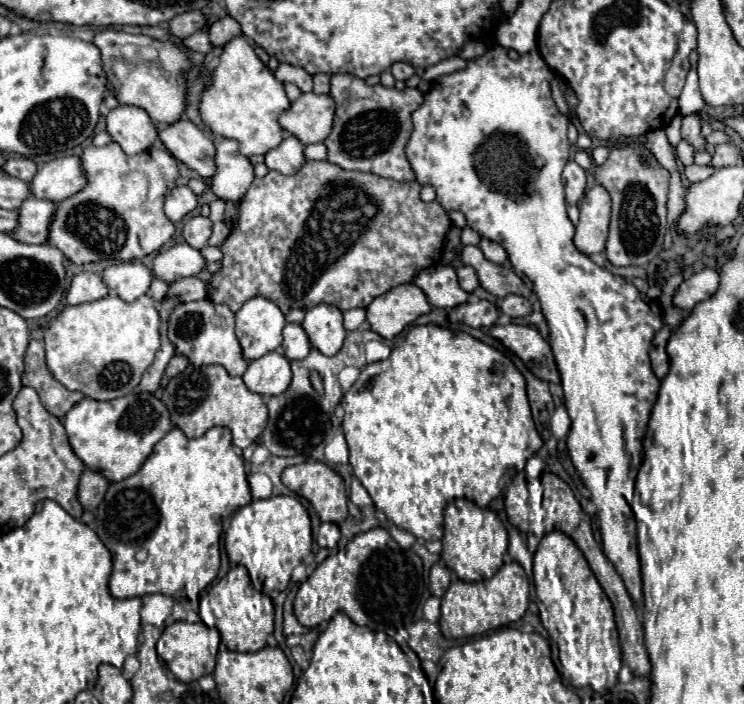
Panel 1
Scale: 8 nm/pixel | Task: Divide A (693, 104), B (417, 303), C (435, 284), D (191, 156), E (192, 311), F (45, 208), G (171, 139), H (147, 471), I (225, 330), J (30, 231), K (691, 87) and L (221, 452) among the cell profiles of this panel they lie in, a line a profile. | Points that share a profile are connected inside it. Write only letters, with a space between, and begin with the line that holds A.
A K
B
C
D G
E I
F J
H L

